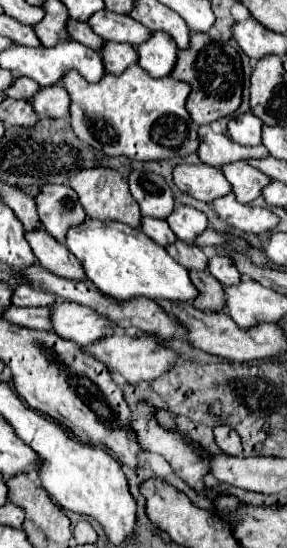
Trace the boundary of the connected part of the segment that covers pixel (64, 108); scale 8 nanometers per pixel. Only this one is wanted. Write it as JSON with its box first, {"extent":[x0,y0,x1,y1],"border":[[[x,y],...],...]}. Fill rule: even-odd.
{"extent":[32,84,70,118],"border":[[[62,84],[40,88],[32,98],[32,106],[40,118],[68,118],[70,116],[70,96]]]}

